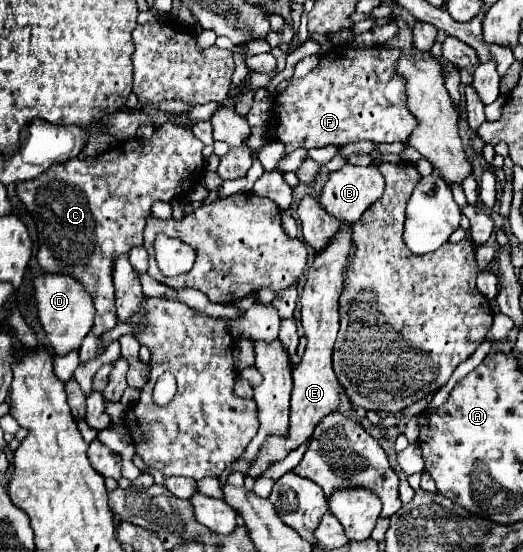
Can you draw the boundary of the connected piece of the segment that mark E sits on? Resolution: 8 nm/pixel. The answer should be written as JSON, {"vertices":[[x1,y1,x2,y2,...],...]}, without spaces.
{"vertices":[[341,224,341,232,329,242,325,250,315,256,313,266,307,272,307,282,301,292,301,324,305,330,305,352,301,362,293,368,293,394,291,394,291,414,289,414,289,434,287,438,267,438,265,446,261,446,261,454,257,454,257,462,251,464,249,476,259,478,271,464,289,456,289,452,297,450,303,442,309,440,313,428,321,422,323,416,331,414,339,406,339,382,331,368,331,352,335,344,335,336,339,330,339,294,343,288,343,270,347,266,347,254,351,246,351,226]]}

